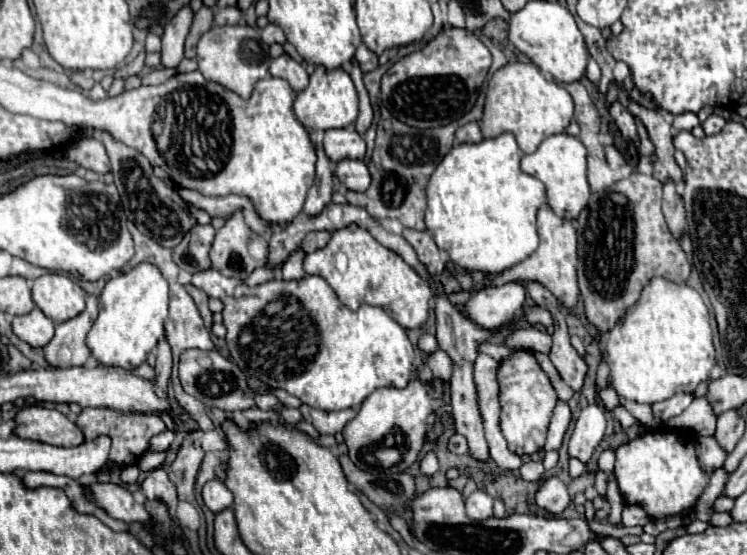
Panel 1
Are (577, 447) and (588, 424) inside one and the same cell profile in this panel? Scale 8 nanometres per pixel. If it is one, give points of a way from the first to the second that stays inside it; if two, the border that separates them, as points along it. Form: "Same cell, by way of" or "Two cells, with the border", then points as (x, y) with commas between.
Same cell, by way of (581, 432)

